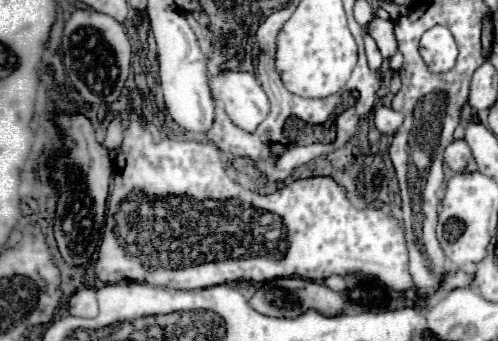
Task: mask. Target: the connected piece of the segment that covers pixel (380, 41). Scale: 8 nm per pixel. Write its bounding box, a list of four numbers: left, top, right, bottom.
[368,17,396,59]

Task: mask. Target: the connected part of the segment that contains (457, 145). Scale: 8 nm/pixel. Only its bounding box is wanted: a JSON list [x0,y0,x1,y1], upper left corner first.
[444,141,472,173]

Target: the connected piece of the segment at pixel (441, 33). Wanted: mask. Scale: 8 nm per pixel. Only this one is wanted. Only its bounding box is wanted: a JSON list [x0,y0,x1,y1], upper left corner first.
[420,25,458,73]

